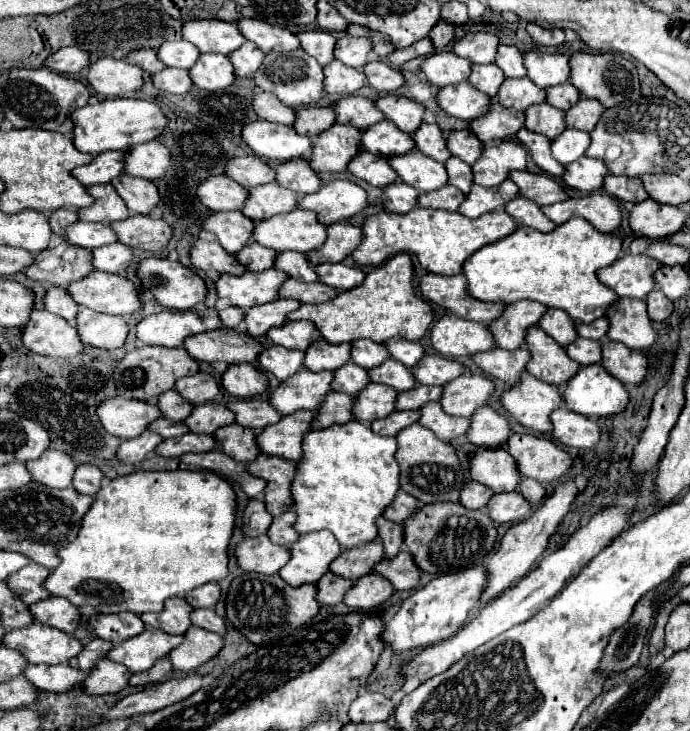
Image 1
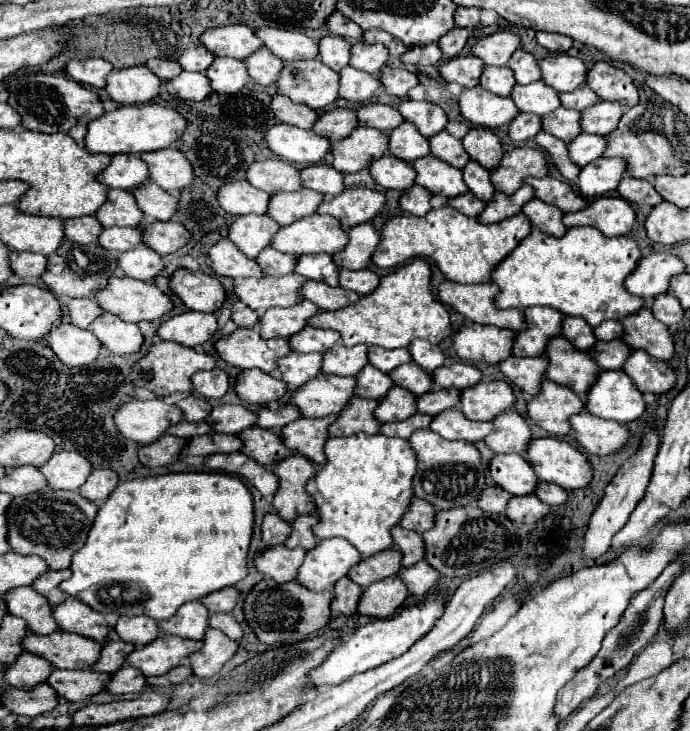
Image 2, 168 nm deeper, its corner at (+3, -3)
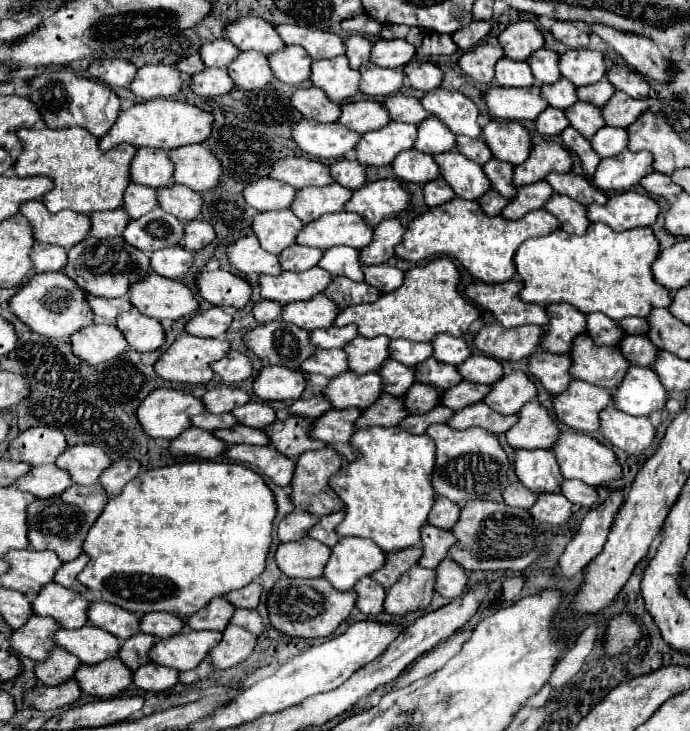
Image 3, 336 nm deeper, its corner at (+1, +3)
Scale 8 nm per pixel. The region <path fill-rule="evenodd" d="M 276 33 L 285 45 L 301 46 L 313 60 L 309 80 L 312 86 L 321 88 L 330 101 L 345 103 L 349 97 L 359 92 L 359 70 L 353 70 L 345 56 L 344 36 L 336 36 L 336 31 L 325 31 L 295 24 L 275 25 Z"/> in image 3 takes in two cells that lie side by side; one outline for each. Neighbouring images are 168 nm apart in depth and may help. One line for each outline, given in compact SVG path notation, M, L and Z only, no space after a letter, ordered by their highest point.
M295 24L275 25L275 29L285 45L301 46L311 60L345 55L344 36L336 36L336 31Z
M345 55L313 60L309 80L337 104L359 92L359 70L350 68Z

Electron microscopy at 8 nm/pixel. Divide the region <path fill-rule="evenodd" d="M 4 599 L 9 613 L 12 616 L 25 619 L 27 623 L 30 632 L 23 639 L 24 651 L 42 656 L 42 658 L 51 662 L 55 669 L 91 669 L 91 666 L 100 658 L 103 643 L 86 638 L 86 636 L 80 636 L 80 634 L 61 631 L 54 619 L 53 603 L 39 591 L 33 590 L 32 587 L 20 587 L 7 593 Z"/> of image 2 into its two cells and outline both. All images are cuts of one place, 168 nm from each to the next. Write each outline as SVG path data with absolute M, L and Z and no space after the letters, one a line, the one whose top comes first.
M32 587L14 589L4 599L9 613L25 619L31 633L50 635L61 630L54 619L53 603Z
M57 630L50 635L29 632L23 639L24 651L51 662L53 668L67 670L91 669L98 661L103 643L80 634Z

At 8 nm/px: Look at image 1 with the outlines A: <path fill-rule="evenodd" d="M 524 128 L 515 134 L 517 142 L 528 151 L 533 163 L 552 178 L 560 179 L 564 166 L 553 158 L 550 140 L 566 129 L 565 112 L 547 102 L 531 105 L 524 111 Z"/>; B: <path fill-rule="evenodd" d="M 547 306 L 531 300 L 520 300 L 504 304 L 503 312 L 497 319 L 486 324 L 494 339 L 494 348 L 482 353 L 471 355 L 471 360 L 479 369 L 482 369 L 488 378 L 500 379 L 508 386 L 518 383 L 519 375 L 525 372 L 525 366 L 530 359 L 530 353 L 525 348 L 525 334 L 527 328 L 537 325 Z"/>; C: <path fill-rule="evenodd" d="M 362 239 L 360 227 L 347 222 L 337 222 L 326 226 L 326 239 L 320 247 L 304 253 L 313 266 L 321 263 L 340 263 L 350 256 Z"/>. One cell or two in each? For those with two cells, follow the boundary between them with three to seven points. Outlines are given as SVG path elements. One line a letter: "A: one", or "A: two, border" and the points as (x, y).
A: two, border (524, 128), (526, 127), (531, 131), (543, 134), (549, 140)
B: two, border (523, 346), (521, 345), (510, 350), (497, 346), (494, 347)
C: one

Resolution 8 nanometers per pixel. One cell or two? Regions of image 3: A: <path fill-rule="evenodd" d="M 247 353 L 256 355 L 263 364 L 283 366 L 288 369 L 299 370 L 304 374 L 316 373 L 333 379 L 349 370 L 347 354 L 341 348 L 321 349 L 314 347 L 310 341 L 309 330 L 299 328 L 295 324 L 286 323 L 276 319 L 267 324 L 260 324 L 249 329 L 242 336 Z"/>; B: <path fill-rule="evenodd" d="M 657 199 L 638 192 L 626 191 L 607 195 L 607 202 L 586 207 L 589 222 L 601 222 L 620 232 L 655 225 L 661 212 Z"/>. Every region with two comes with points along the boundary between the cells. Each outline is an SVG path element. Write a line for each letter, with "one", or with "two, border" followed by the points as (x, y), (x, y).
A: two, border (317, 348), (300, 365), (299, 369)
B: one

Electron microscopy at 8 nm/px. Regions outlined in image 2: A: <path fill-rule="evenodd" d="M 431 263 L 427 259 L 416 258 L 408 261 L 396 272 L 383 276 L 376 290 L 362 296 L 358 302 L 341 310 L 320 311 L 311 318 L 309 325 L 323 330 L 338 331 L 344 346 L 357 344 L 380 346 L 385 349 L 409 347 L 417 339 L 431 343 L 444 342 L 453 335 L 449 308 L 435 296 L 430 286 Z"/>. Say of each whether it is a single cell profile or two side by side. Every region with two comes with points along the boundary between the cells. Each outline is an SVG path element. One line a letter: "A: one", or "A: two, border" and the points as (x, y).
A: one

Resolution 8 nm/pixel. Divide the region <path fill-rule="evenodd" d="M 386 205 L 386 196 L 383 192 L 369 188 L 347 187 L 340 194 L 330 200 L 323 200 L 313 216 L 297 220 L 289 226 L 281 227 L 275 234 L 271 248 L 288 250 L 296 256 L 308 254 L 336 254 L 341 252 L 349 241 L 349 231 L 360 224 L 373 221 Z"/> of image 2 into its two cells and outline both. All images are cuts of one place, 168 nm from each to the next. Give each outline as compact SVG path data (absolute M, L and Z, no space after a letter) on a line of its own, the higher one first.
M347 187L330 200L323 200L317 210L318 214L330 215L342 223L346 231L373 221L386 205L383 192L369 188Z
M316 213L281 227L272 240L271 248L288 250L296 256L336 254L344 249L348 241L349 231L344 230L338 219Z

